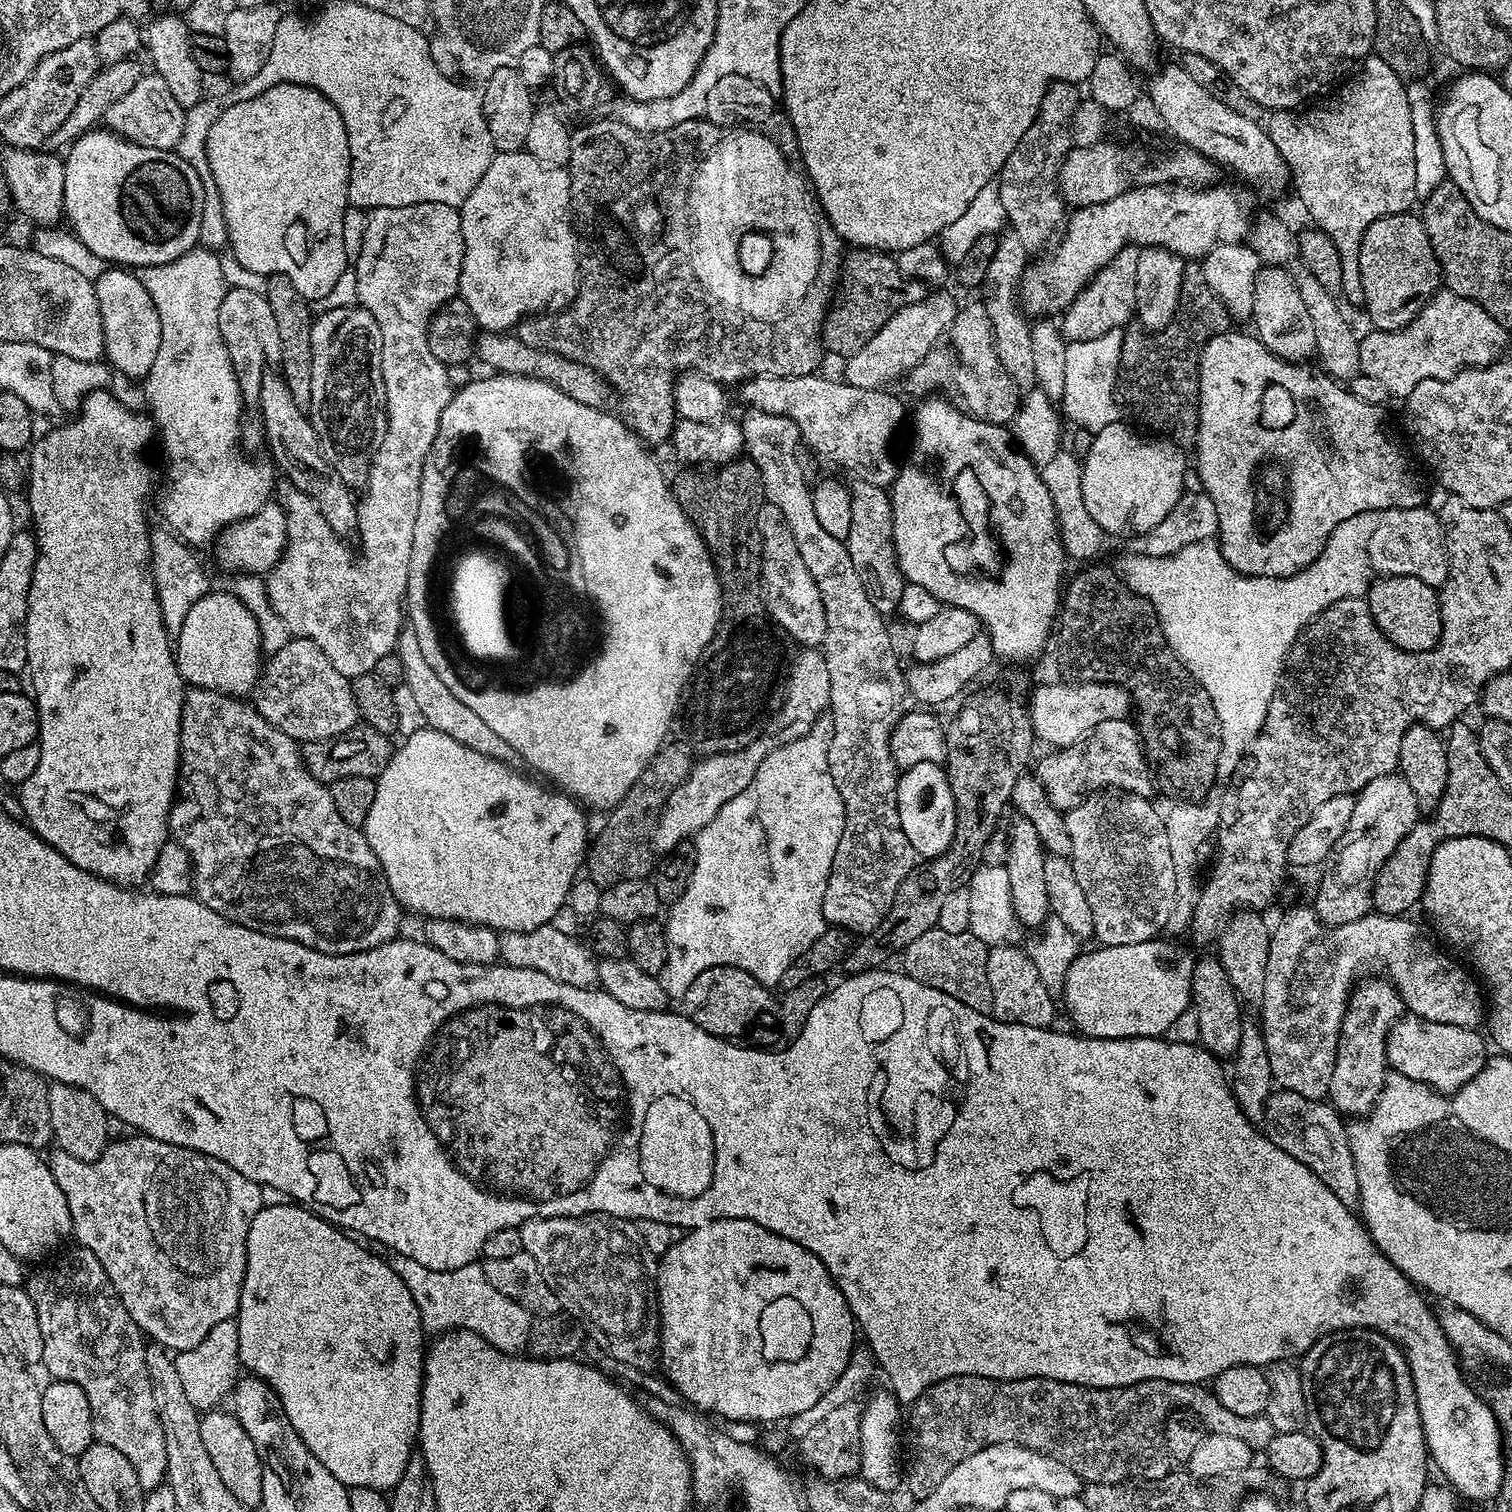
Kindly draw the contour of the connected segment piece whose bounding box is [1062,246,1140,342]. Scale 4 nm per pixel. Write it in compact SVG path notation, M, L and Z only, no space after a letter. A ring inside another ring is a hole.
M1125 246L1102 271L1078 294L1076 301L1062 316L1062 335L1065 340L1089 340L1098 338L1115 328L1123 329L1128 319L1133 319L1136 310L1134 281L1138 275L1139 251Z

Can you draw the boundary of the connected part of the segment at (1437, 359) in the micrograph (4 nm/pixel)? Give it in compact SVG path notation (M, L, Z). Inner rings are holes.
M1447 290L1433 296L1404 328L1369 333L1360 340L1361 373L1378 378L1392 398L1407 398L1418 382L1448 380L1466 368L1487 368L1495 364L1509 347L1510 336L1509 329L1494 322L1480 304Z

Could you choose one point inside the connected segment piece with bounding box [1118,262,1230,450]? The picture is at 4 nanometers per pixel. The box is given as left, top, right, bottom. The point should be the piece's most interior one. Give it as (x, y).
(1159, 376)

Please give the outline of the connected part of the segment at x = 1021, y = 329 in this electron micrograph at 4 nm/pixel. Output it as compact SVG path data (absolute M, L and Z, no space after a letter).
M1008 230L999 237L998 248L994 258L990 260L989 268L982 278L984 297L982 303L988 311L992 323L992 337L998 358L1004 364L1004 369L1012 375L1014 382L1024 390L1031 389L1036 384L1034 372L1034 346L1032 345L1032 329L1029 317L1020 307L1020 279L1030 263L1030 253L1022 246L1022 238Z

